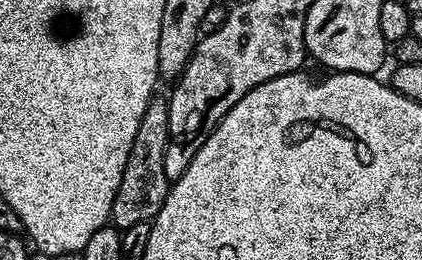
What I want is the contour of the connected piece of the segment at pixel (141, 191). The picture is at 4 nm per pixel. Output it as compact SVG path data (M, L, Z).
M156 94L151 98L143 119L140 120L139 131L133 140L124 176L121 177L120 188L117 189L116 200L113 201L111 223L117 229L125 230L138 223L153 221L167 198L170 183L164 172L164 154L170 142L169 111L169 99L165 95Z

